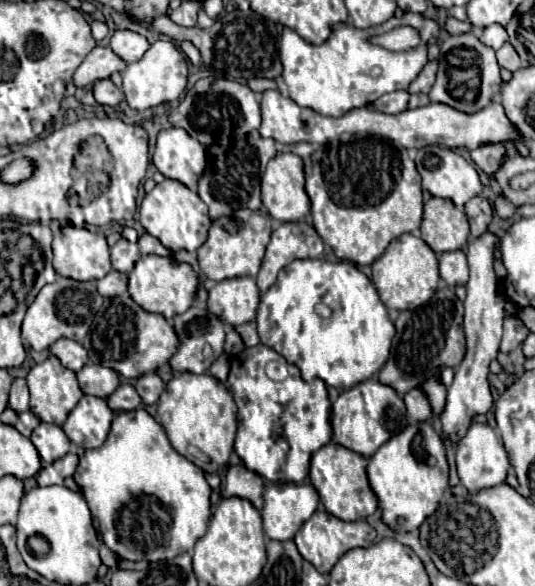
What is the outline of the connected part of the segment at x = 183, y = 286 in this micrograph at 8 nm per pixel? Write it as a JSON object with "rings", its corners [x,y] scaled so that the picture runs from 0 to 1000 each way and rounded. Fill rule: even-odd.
{"rings":[[[264,435],[252,449],[249,462],[241,466],[241,503],[252,517],[260,517],[271,531],[297,534],[312,544],[323,538],[346,534],[368,507],[372,493],[372,466],[361,462],[353,449],[335,449],[323,439],[297,439],[297,435]]]}

